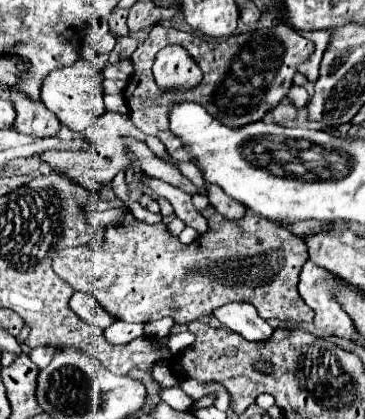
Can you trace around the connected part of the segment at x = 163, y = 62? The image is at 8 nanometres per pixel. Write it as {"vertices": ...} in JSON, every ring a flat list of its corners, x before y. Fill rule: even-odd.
{"vertices":[[169,45,157,53,152,67,154,79,161,90,189,91,201,83,201,69,179,45]]}

